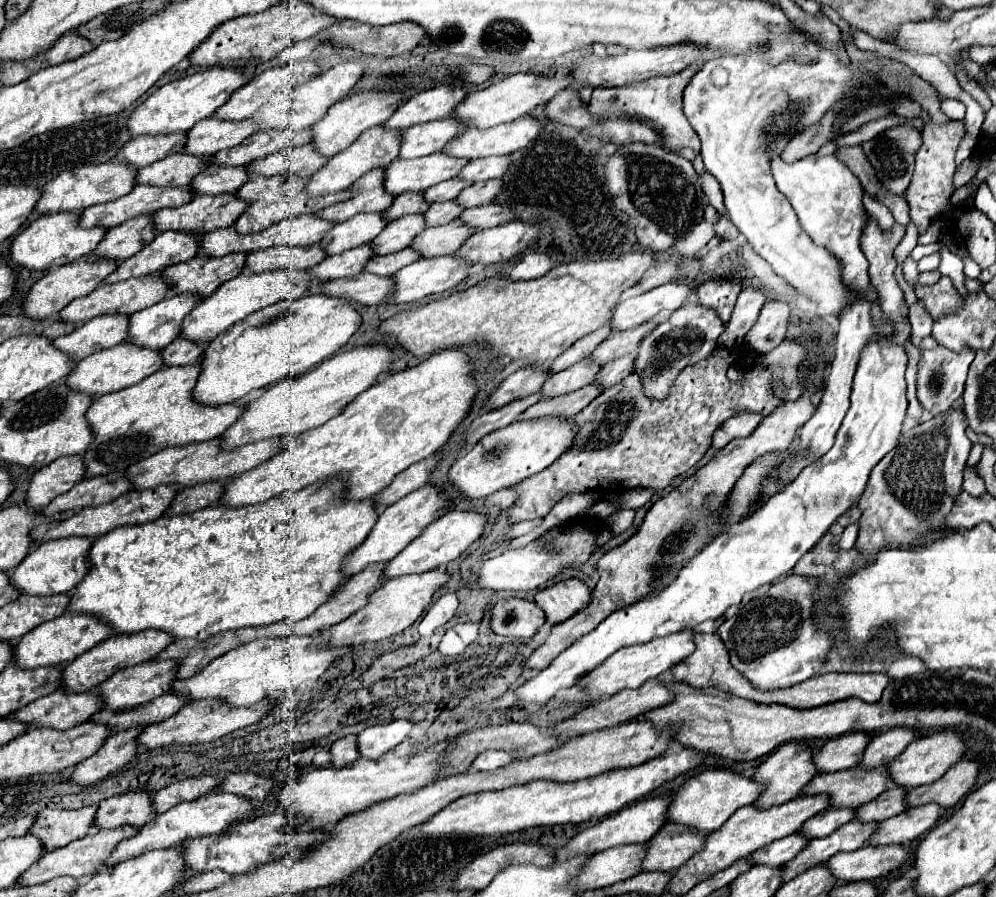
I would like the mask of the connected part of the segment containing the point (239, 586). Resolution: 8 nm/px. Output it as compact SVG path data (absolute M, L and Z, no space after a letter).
M326 481L326 483L318 483L318 485L310 485L302 491L288 491L288 493L280 493L264 503L256 503L256 505L244 505L238 509L230 509L230 507L206 507L200 509L196 513L188 513L188 515L180 515L180 517L158 517L156 521L144 523L144 525L132 525L132 527L118 527L106 535L102 535L100 539L96 539L90 547L88 553L88 573L86 577L70 591L70 603L66 607L66 615L92 615L98 617L100 621L106 621L110 625L110 629L114 631L114 635L134 635L146 629L158 629L168 633L172 639L198 639L198 641L206 641L218 633L230 631L230 629L242 629L242 627L262 627L262 625L270 625L276 621L282 621L286 617L292 617L294 621L300 621L308 615L314 613L316 607L320 607L324 601L330 599L330 595L344 583L344 577L340 575L340 563L342 559L354 551L370 533L372 525L376 523L376 509L372 505L372 499L366 501L344 501L342 499L342 487L340 481Z

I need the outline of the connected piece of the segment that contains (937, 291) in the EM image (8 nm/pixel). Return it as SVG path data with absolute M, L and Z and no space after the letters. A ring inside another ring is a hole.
M942 275L940 281L936 281L934 285L918 285L916 297L918 297L918 301L924 303L926 311L930 313L930 317L934 321L938 321L940 317L944 317L964 305L962 295L956 291L950 277L946 277L946 275Z

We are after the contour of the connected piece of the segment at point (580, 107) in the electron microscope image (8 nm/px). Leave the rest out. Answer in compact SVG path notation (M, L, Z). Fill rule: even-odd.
M564 89L544 107L546 119L570 127L596 127L596 121L588 113L586 105L580 101L578 91Z

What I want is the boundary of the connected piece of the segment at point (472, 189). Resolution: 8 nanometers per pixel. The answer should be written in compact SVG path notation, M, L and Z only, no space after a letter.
M490 179L490 181L482 181L482 183L474 183L468 189L462 189L460 195L454 199L460 207L468 209L468 207L478 207L484 203L490 203L498 193L500 193L502 181L498 179Z

